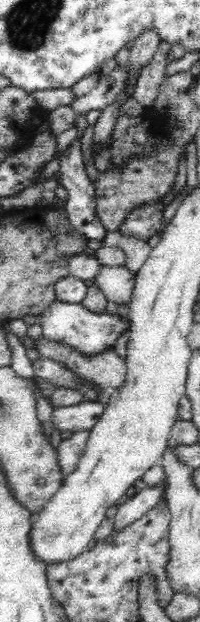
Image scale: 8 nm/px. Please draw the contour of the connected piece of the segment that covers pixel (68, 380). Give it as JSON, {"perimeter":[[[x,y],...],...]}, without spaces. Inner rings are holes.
{"perimeter":[[[40,358],[32,361],[35,369],[35,376],[45,379],[45,382],[53,383],[57,387],[71,387],[79,392],[84,398],[84,402],[97,400],[95,398],[95,389],[93,385],[95,381],[85,380],[77,372],[71,371],[67,365],[63,365],[60,361]]]}

